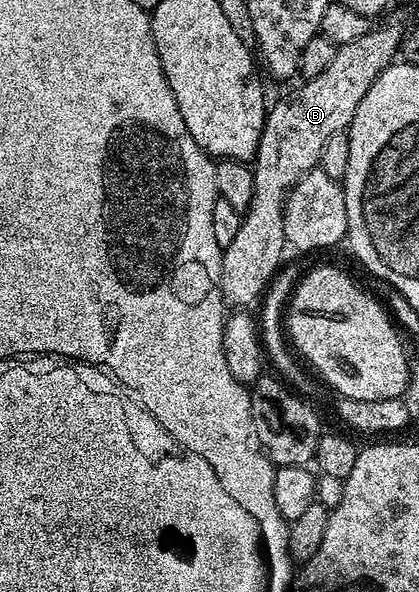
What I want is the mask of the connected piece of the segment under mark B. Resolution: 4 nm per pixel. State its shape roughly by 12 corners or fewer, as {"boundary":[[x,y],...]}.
{"boundary":[[369,28],[269,107],[220,293],[248,308],[281,269],[283,204],[397,61]]}

